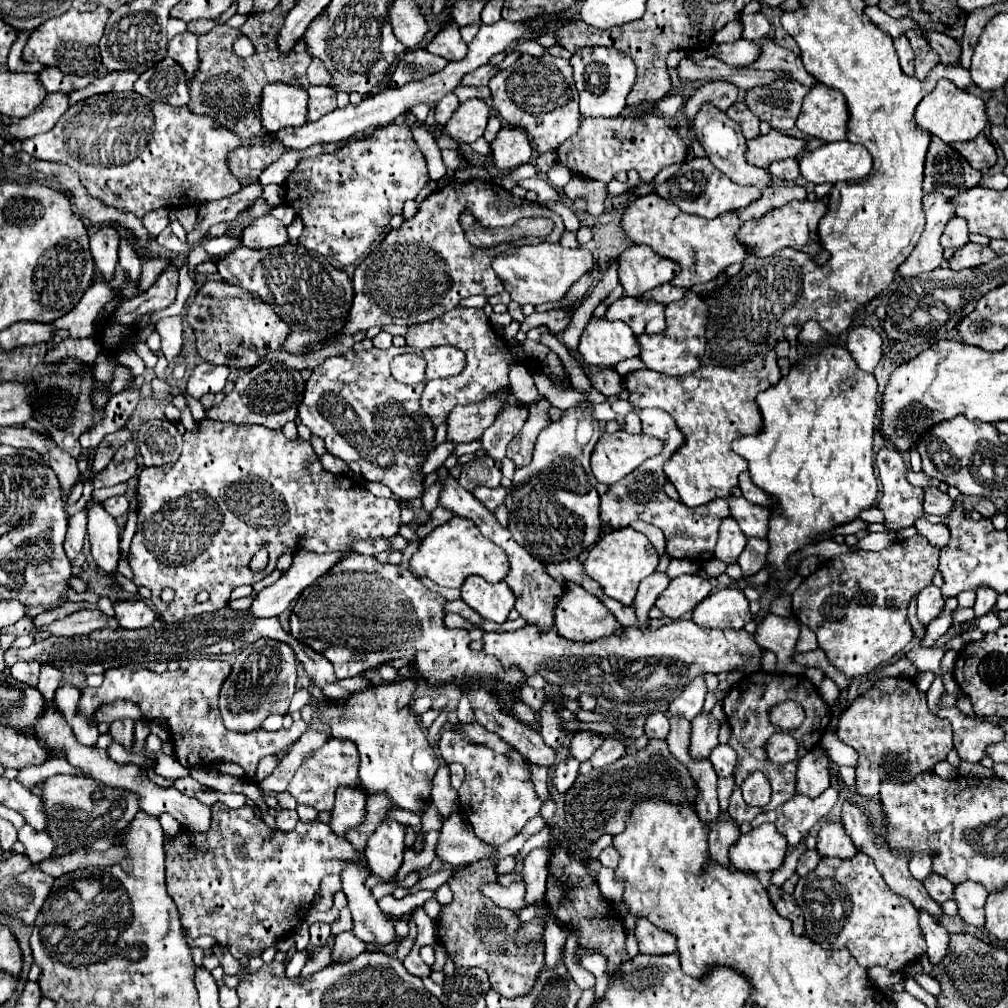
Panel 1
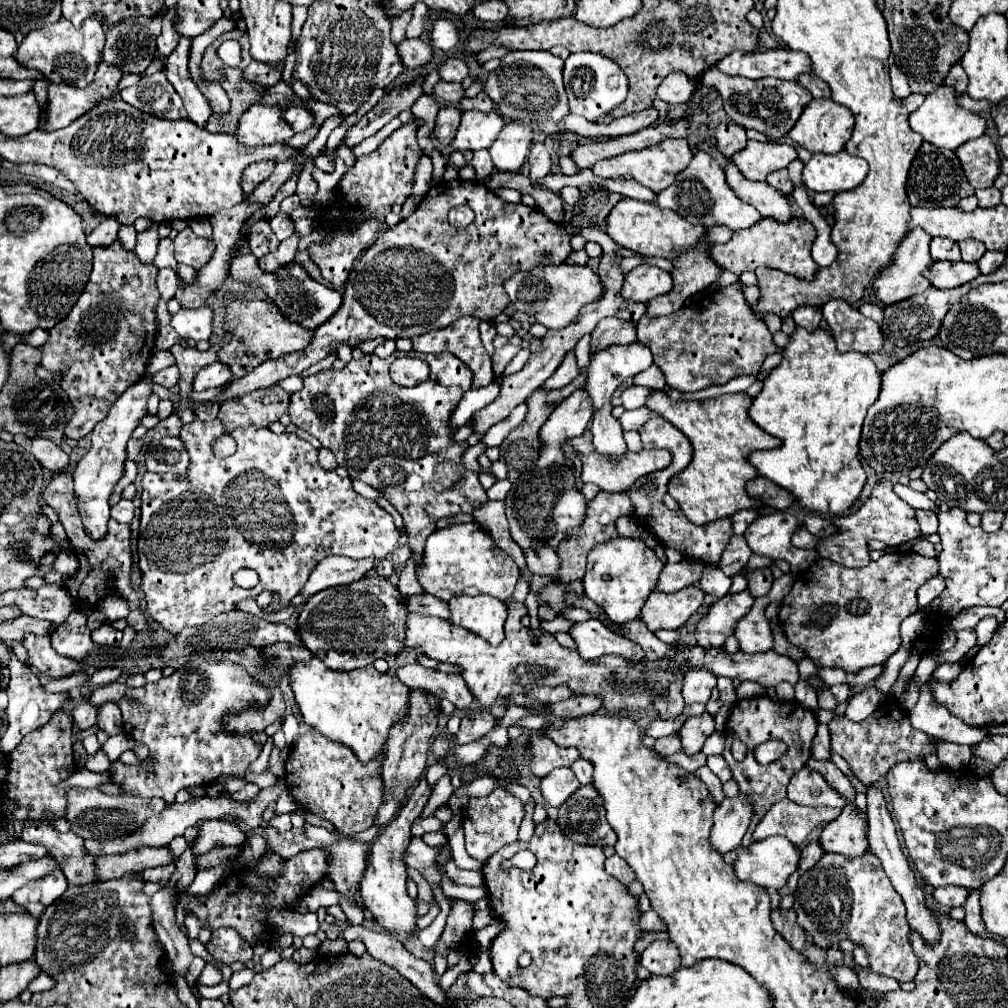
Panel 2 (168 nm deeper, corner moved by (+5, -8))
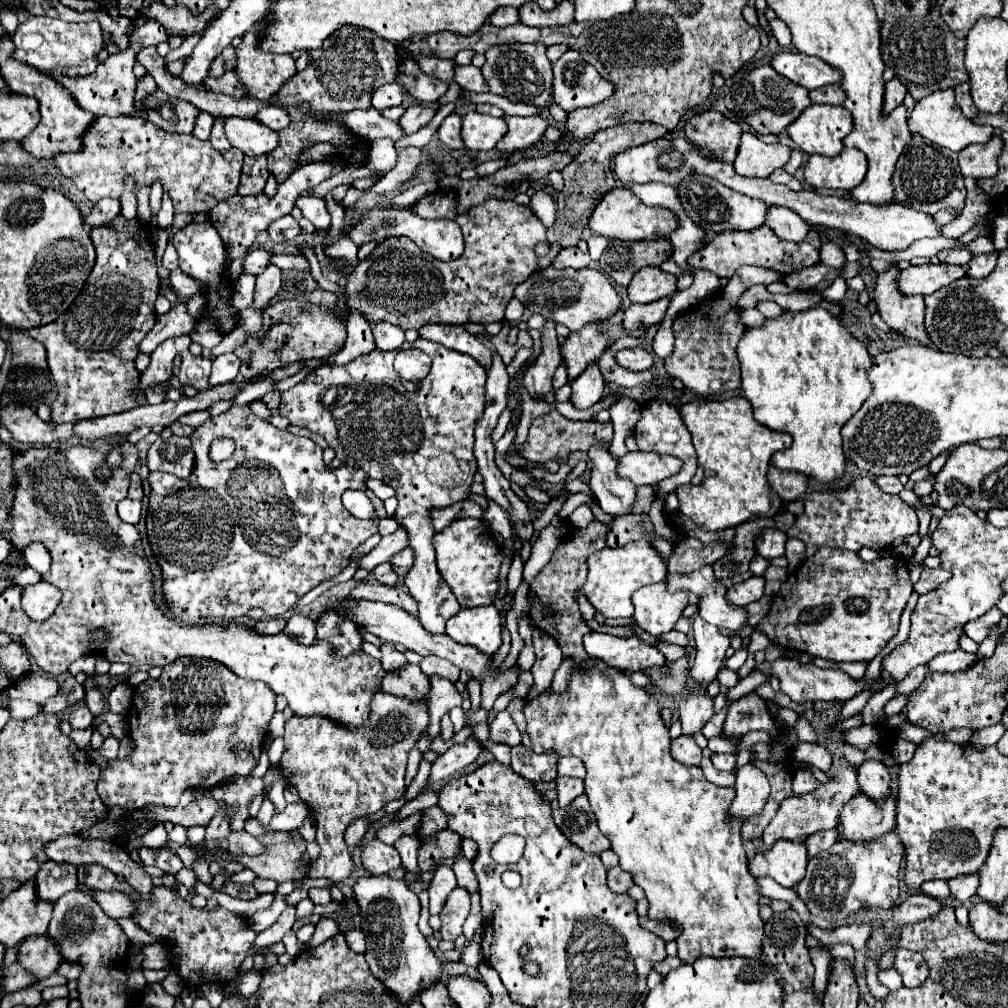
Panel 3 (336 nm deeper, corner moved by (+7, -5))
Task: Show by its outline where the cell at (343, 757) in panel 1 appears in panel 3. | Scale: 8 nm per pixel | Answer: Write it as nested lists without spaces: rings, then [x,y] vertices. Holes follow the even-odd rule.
[[[383,691],[373,699],[373,713],[357,733],[349,733],[349,729],[341,729],[321,717],[293,715],[285,723],[285,753],[279,761],[281,775],[309,805],[317,827],[317,845],[321,847],[319,857],[307,869],[311,879],[323,877],[339,883],[353,873],[355,863],[344,841],[345,829],[355,819],[377,813],[405,793],[407,753],[427,725],[427,705],[409,705],[409,701],[397,701],[397,697],[389,697]]]

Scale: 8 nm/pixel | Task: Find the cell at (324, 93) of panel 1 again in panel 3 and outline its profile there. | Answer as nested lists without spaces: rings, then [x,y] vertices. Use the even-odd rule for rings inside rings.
[[[275,105],[261,109],[261,113],[257,113],[255,119],[259,119],[263,125],[267,125],[269,129],[275,129],[275,131],[281,131],[289,125],[287,111],[283,107],[275,107]]]

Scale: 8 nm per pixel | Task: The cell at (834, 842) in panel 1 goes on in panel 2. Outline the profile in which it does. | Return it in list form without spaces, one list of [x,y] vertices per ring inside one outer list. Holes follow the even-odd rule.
[[[847,804],[841,814],[823,828],[819,842],[825,852],[847,856],[861,856],[869,850],[867,844],[867,818],[855,804]]]

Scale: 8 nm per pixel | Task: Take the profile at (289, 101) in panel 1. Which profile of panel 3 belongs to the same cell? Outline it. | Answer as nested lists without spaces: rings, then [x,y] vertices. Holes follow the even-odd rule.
[[[227,117],[225,135],[229,143],[245,155],[267,155],[279,145],[277,131],[251,117]]]

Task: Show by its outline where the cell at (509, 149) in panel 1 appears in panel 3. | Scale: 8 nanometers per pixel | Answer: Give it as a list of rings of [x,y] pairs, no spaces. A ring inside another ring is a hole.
[[[533,115],[533,117],[503,117],[507,123],[507,133],[501,137],[501,141],[497,141],[495,149],[505,155],[511,157],[513,153],[531,147],[535,141],[539,141],[545,133],[545,129],[549,127],[549,123],[541,117],[541,115]]]

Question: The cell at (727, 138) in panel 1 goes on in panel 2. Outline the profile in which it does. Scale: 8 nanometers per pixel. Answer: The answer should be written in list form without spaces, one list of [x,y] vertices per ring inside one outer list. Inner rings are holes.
[[[729,162],[727,170],[725,170],[725,176],[727,176],[729,186],[735,190],[735,194],[743,202],[753,204],[763,218],[773,218],[781,224],[791,222],[791,218],[793,218],[791,206],[789,206],[787,198],[781,196],[781,192],[777,192],[775,188],[771,188],[765,182],[747,180],[733,162]]]

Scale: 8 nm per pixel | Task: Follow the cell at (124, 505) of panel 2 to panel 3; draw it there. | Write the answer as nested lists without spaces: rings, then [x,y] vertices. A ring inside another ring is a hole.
[[[123,499],[119,505],[119,517],[125,521],[125,523],[131,523],[131,525],[137,525],[139,519],[141,519],[141,501],[131,501],[131,499]]]

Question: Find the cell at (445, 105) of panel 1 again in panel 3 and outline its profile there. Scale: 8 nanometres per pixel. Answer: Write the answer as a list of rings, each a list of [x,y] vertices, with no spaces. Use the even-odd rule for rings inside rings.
[[[451,113],[443,119],[439,131],[437,131],[437,137],[441,143],[445,143],[447,147],[451,149],[461,149],[463,147],[463,141],[461,141],[461,135],[459,135],[459,129],[461,129],[461,117],[457,113]]]

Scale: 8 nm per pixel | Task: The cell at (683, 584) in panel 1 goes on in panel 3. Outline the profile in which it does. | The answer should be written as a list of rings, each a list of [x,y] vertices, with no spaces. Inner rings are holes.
[[[667,581],[647,585],[633,593],[635,621],[651,635],[663,635],[671,631],[689,603],[685,591],[671,593],[665,583]]]

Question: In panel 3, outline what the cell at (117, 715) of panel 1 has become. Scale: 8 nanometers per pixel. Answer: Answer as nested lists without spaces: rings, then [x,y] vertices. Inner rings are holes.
[[[79,705],[79,707],[73,709],[73,713],[71,713],[71,717],[69,717],[69,723],[71,723],[71,727],[75,727],[75,729],[87,729],[87,727],[91,727],[91,723],[93,723],[93,715],[89,713],[89,709],[87,709],[85,705]]]

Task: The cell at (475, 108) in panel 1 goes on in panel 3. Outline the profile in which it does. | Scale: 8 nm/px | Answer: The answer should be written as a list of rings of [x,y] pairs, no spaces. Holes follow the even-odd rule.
[[[471,111],[463,117],[461,139],[471,151],[489,151],[505,135],[505,121],[501,117],[481,115]]]

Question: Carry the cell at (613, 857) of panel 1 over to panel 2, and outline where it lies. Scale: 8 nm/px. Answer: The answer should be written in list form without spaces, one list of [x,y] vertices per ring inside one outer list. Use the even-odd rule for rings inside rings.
[[[615,854],[613,858],[607,858],[605,870],[607,870],[613,878],[617,878],[621,884],[625,884],[625,886],[635,880],[635,872],[631,872],[629,864],[627,864],[621,856],[617,856],[617,854]]]

